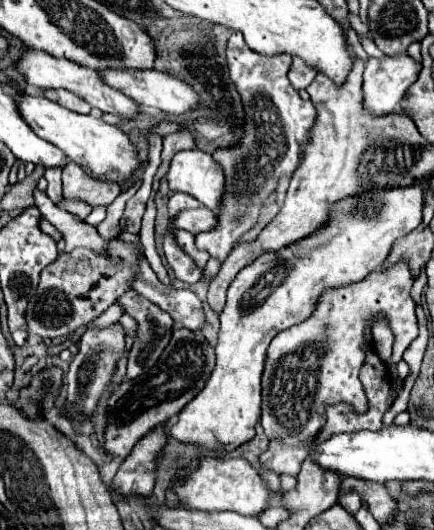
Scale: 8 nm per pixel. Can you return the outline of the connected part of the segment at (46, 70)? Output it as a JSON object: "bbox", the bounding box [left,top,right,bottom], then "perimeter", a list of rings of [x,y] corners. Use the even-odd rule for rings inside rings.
{"bbox":[18,50,140,120],"perimeter":[[[28,50],[24,54],[24,58],[18,62],[18,70],[26,76],[28,84],[34,84],[34,86],[40,86],[40,88],[64,88],[64,90],[76,94],[78,98],[86,100],[92,108],[98,108],[104,114],[110,112],[110,114],[118,114],[118,116],[128,118],[128,120],[134,120],[140,114],[140,104],[138,102],[130,100],[120,90],[108,86],[96,70],[84,68],[84,66],[72,62],[72,60],[54,58],[46,52],[38,52],[38,50]]]}

